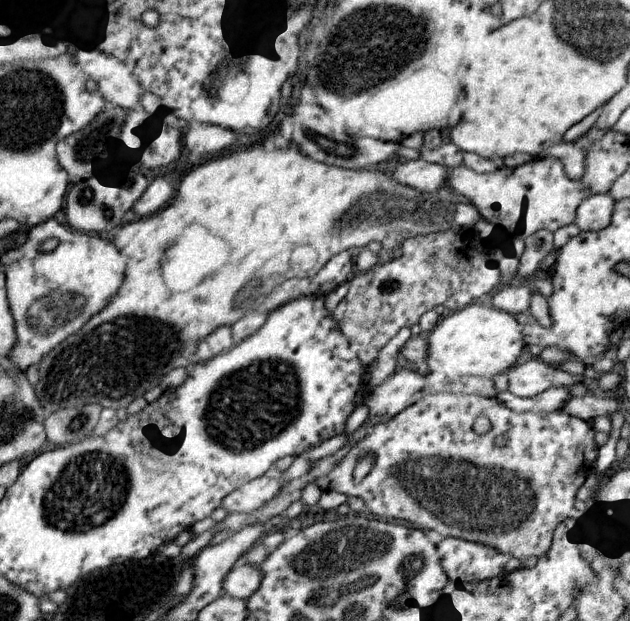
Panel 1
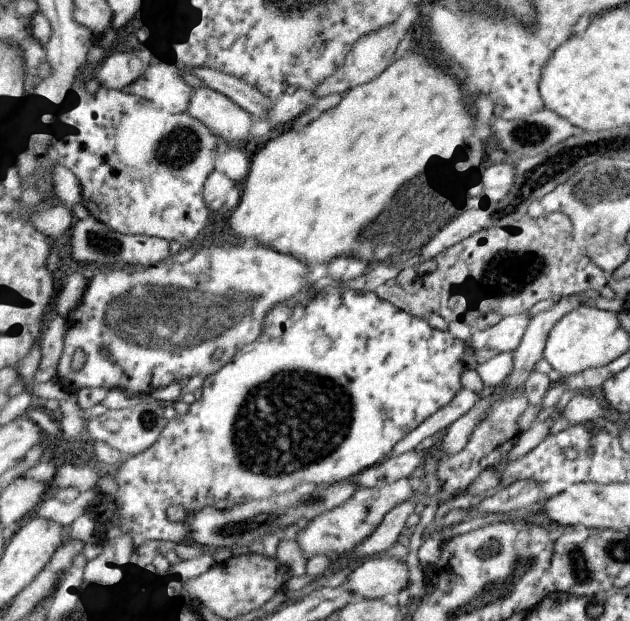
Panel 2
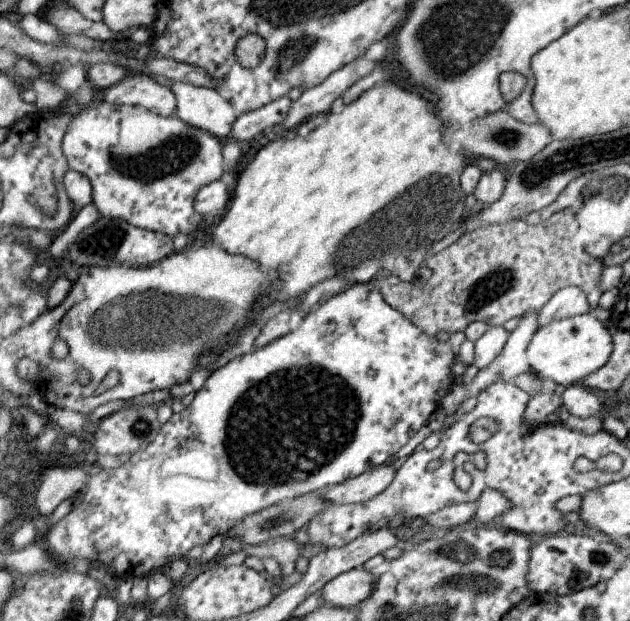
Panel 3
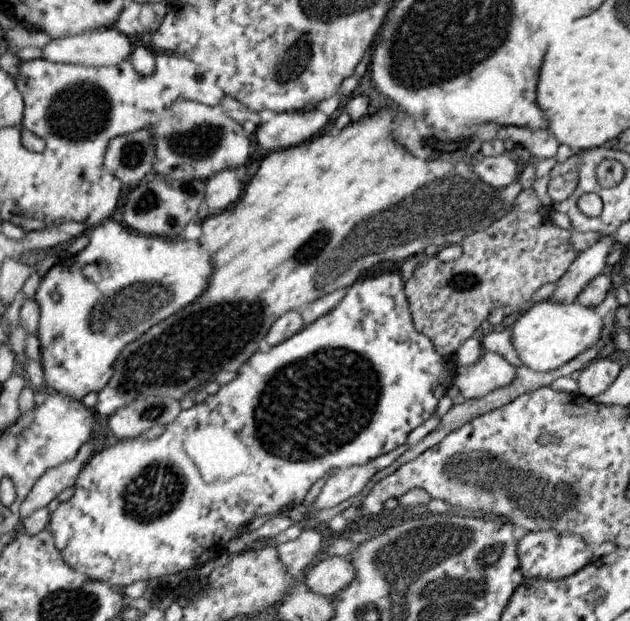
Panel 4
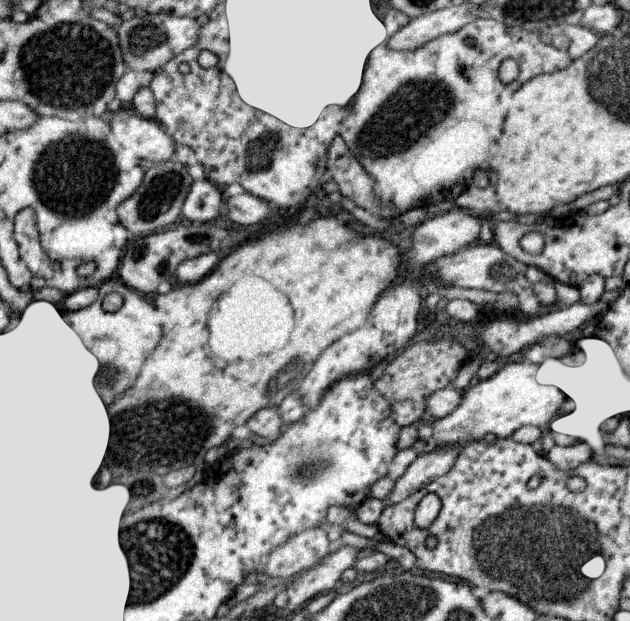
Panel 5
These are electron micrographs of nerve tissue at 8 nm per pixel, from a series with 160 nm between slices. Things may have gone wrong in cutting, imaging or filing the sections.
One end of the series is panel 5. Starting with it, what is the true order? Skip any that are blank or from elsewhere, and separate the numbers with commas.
5, 1, 4, 3, 2

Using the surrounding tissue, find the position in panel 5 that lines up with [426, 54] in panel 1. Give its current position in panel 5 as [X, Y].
[477, 104]

